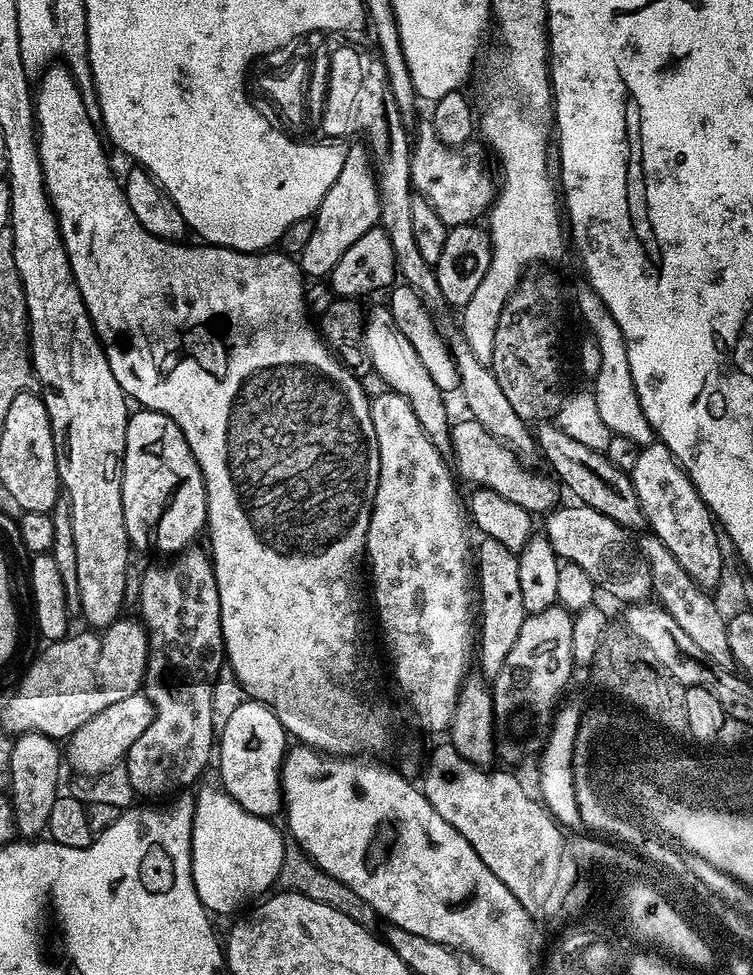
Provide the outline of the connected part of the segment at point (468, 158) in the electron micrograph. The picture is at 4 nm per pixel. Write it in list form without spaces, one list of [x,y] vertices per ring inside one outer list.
[[[424,118],[417,126],[416,136],[414,132],[414,139],[410,144],[413,193],[434,206],[434,214],[442,218],[447,228],[475,224],[491,209],[498,191],[493,169],[492,172],[488,169],[488,160],[490,164],[490,156],[483,143],[469,142],[461,144],[459,148],[452,148],[449,144],[442,143],[438,134],[434,134],[431,119]]]

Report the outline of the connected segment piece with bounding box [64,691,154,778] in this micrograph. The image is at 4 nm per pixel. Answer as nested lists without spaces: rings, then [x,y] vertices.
[[[135,692],[111,706],[106,706],[100,714],[84,722],[78,730],[67,737],[64,746],[64,758],[69,766],[78,774],[93,778],[119,765],[128,753],[130,746],[142,736],[143,731],[153,722],[154,708],[147,695]]]

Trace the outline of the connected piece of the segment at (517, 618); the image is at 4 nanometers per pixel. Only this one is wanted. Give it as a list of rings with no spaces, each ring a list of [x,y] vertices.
[[[489,536],[479,542],[480,549],[474,552],[474,576],[478,581],[478,672],[485,678],[494,678],[498,670],[502,670],[506,654],[510,654],[514,641],[522,631],[526,613],[522,606],[522,581],[518,579],[517,553],[506,550],[502,542],[494,542],[494,538]]]

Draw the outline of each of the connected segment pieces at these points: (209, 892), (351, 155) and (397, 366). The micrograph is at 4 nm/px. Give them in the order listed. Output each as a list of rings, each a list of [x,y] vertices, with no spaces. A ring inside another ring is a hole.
[[[219,787],[202,789],[195,797],[195,816],[192,823],[192,877],[199,900],[205,909],[216,914],[228,914],[238,909],[242,902],[265,895],[277,880],[285,852],[285,837],[269,819],[242,810],[227,792]]]
[[[363,143],[351,145],[346,154],[346,162],[342,162],[342,170],[338,173],[338,178],[332,181],[329,188],[324,189],[324,197],[320,205],[316,207],[314,219],[312,220],[312,233],[310,242],[298,254],[298,263],[301,272],[308,278],[324,278],[338,266],[338,258],[366,234],[366,230],[377,227],[380,223],[380,188],[376,184],[376,168],[372,164],[372,157],[369,149]]]
[[[387,303],[376,304],[367,309],[364,318],[364,349],[368,351],[368,362],[373,373],[377,372],[385,380],[387,387],[393,392],[402,394],[410,402],[418,422],[422,422],[422,430],[430,438],[430,442],[442,454],[452,451],[452,424],[448,420],[448,408],[444,405],[445,393],[434,386],[434,378],[422,366],[422,360],[410,346],[410,338],[398,330],[398,322],[394,322],[394,314]]]

